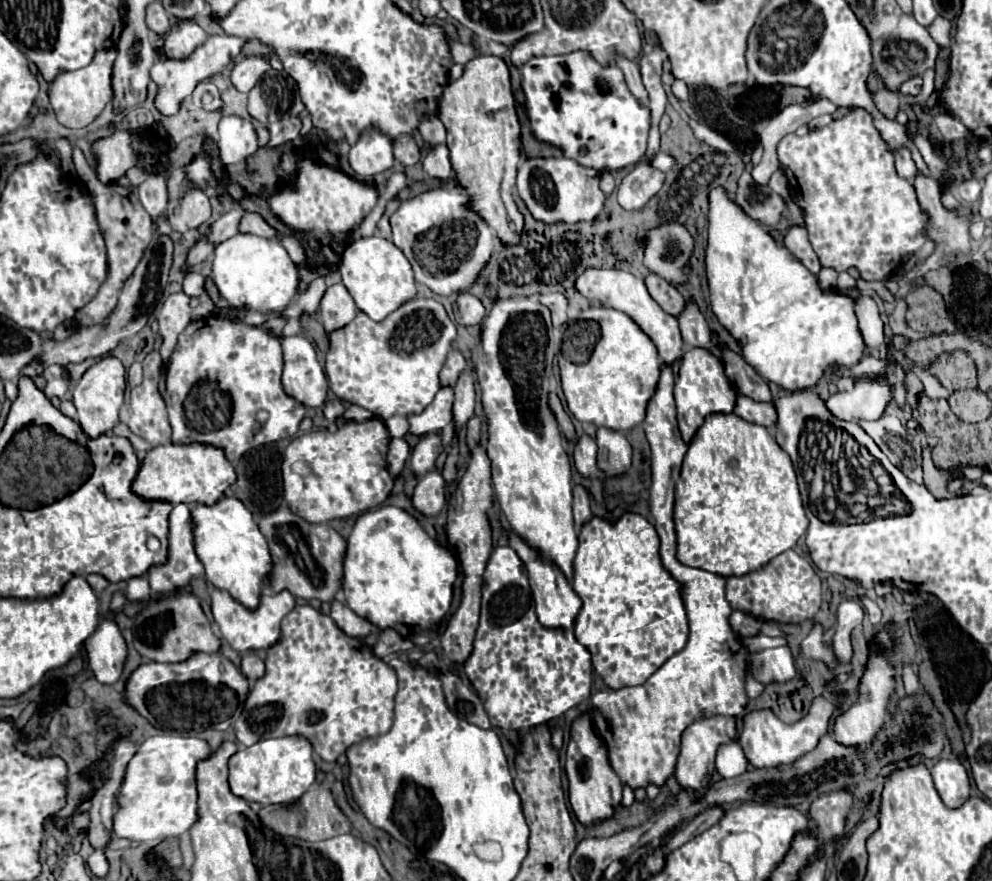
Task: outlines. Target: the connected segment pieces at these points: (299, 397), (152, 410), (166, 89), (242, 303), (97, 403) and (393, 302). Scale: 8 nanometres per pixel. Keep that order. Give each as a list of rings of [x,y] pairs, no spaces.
[[[302,335],[282,337],[282,351],[284,391],[306,407],[322,407],[328,393],[328,381],[316,359],[316,349],[312,343]]]
[[[152,351],[144,359],[144,381],[132,389],[130,397],[130,419],[128,427],[134,435],[146,439],[152,445],[170,443],[170,423],[164,399],[158,391],[158,377],[162,369],[162,357]]]
[[[212,35],[206,45],[202,45],[200,49],[196,49],[192,53],[190,59],[186,61],[174,61],[174,59],[168,59],[164,53],[160,57],[158,63],[152,65],[150,69],[150,77],[158,83],[158,95],[156,95],[156,107],[164,113],[164,115],[172,115],[180,109],[180,103],[184,97],[188,97],[194,87],[206,79],[206,77],[212,77],[216,73],[222,73],[222,69],[242,53],[242,47],[248,39],[242,39],[242,37],[232,37],[232,35]]]
[[[236,233],[216,247],[212,279],[220,291],[220,297],[226,299],[230,307],[278,315],[298,295],[300,271],[278,241],[248,233]]]
[[[112,355],[100,359],[98,363],[94,363],[84,373],[84,377],[80,379],[80,383],[74,389],[74,405],[78,409],[80,425],[82,425],[84,433],[90,439],[96,439],[96,437],[100,437],[106,431],[112,431],[116,427],[118,411],[120,411],[120,407],[124,403],[124,389],[126,389],[126,369]]]
[[[362,237],[348,243],[340,257],[338,271],[356,307],[374,321],[386,319],[394,309],[418,295],[412,265],[392,241],[382,237]]]

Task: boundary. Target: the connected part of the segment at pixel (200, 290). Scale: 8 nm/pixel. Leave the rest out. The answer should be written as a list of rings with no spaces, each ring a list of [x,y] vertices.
[[[186,273],[184,277],[184,293],[188,297],[200,297],[206,293],[204,289],[204,277],[198,273]]]

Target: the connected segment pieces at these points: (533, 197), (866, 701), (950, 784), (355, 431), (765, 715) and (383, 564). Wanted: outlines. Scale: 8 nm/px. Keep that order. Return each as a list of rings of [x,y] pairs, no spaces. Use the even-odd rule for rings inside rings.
[[[566,157],[520,161],[516,187],[530,215],[536,221],[542,221],[548,225],[554,225],[554,223],[574,225],[580,221],[592,223],[600,215],[606,203],[606,195],[600,189],[600,175],[594,169],[586,169]]]
[[[872,655],[868,661],[868,669],[860,681],[860,701],[852,709],[844,711],[834,723],[836,741],[840,741],[844,745],[868,747],[872,737],[876,735],[876,731],[884,725],[886,705],[888,705],[888,697],[890,697],[892,689],[894,689],[894,669],[890,667],[890,663],[884,657]]]
[[[940,759],[932,767],[932,779],[946,807],[960,807],[970,797],[970,777],[958,759]]]
[[[376,417],[362,423],[346,421],[336,433],[312,431],[292,439],[282,463],[284,497],[290,501],[292,511],[310,523],[328,523],[332,519],[358,515],[366,509],[382,505],[394,487],[394,477],[390,475],[388,461],[384,459],[388,453],[388,443],[390,443],[388,429],[384,421]]]
[[[822,695],[812,701],[808,715],[792,725],[782,723],[770,709],[752,711],[744,717],[744,729],[738,743],[742,745],[748,763],[756,769],[774,769],[778,765],[792,765],[794,761],[798,761],[798,757],[816,749],[820,737],[830,731],[830,721],[836,717],[838,711],[840,711],[840,703],[828,701]]]
[[[378,507],[358,517],[344,557],[344,595],[348,607],[380,631],[394,629],[412,639],[420,629],[438,623],[450,609],[452,585],[458,577],[454,553],[432,539],[404,509]]]

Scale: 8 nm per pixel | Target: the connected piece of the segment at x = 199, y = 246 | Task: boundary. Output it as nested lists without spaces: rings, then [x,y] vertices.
[[[202,237],[202,239],[190,249],[190,253],[188,253],[188,257],[186,257],[186,263],[184,263],[182,271],[188,271],[190,267],[194,267],[194,265],[198,265],[198,263],[210,259],[210,257],[212,257],[212,243],[208,241],[208,237]]]

